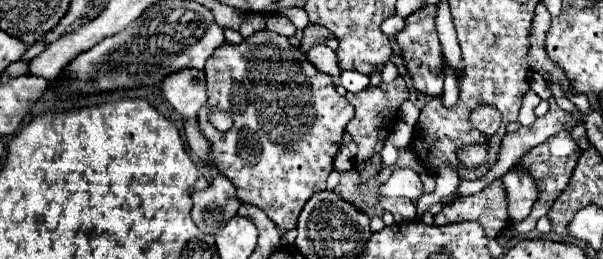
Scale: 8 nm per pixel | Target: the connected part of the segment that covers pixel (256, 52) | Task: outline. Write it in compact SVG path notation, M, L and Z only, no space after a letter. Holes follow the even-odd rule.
M272 30L254 32L236 46L224 40L210 60L206 60L204 72L208 84L208 104L198 112L198 122L204 136L212 142L210 162L234 182L242 202L262 208L281 232L294 230L306 200L310 200L314 192L326 188L326 178L332 172L334 156L342 146L342 134L354 116L354 108L334 90L332 76L318 72L300 48L292 46L286 36ZM214 110L230 112L234 126L228 132L218 132L212 126L210 112Z

